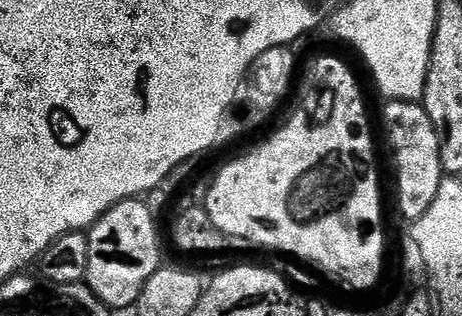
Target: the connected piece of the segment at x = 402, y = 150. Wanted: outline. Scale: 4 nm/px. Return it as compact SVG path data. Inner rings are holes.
M390 99L384 105L385 127L389 130L389 143L397 158L397 203L409 221L416 221L431 209L431 201L435 201L435 193L439 193L443 178L441 138L420 102Z

